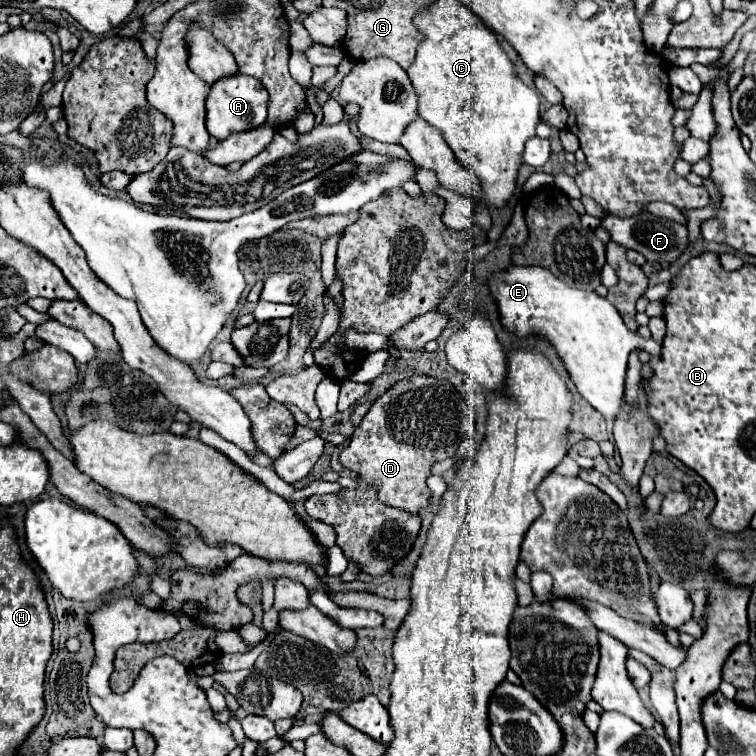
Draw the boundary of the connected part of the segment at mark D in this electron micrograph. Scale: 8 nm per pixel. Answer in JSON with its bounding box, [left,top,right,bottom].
[340,374,470,514]

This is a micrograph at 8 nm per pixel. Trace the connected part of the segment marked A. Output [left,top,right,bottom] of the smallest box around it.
[206,74,268,140]

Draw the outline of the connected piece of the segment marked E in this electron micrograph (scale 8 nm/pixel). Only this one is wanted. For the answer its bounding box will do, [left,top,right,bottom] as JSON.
[490,266,661,420]

